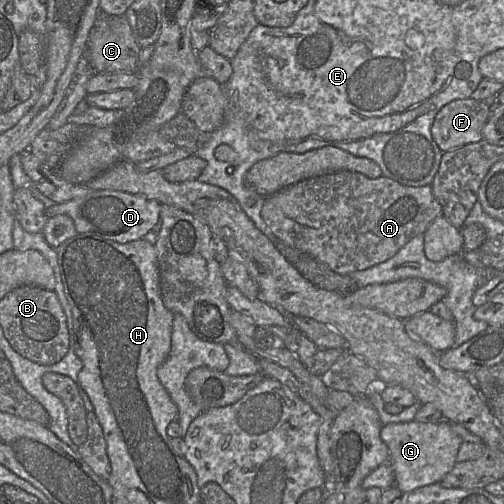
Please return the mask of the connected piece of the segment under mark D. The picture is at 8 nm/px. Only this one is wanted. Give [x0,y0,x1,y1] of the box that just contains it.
[45,190,161,244]

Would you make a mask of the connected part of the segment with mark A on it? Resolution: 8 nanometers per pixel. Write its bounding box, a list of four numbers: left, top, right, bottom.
[261,171,442,275]

